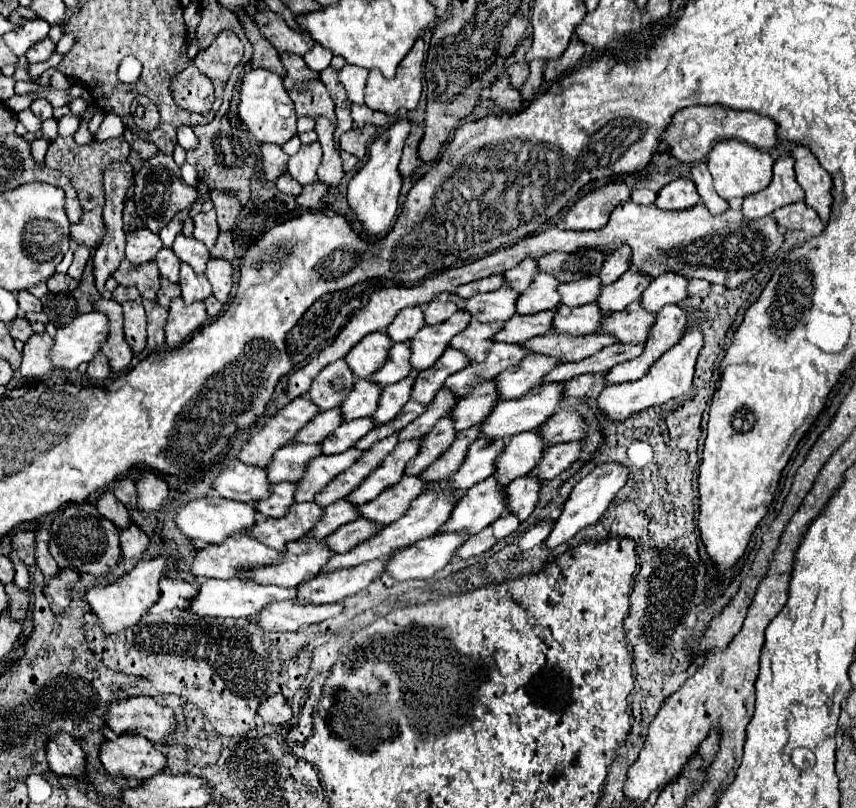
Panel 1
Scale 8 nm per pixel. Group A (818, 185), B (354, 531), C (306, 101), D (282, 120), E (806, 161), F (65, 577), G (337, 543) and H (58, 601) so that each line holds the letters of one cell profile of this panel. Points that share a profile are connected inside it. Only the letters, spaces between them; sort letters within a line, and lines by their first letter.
A E
B G
C
D
F H

